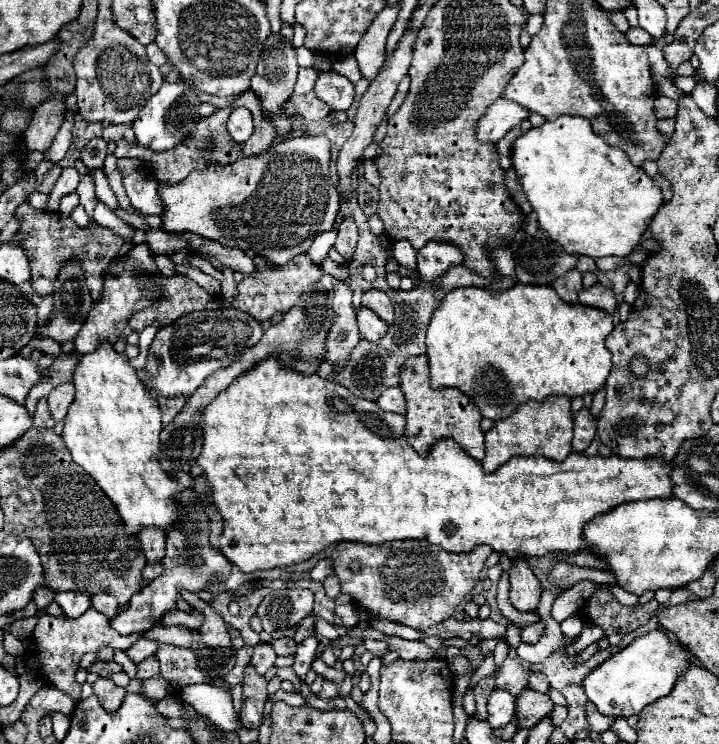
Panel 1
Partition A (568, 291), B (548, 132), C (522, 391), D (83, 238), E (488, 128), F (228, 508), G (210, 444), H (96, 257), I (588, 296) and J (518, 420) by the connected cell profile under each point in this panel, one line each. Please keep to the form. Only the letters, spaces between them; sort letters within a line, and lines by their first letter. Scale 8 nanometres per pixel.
A
B
C
D H
E
F G
I
J

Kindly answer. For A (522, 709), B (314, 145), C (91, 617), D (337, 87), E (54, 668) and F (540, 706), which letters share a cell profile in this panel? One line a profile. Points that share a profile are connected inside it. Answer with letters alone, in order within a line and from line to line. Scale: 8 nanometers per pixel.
A F
B
C E
D

